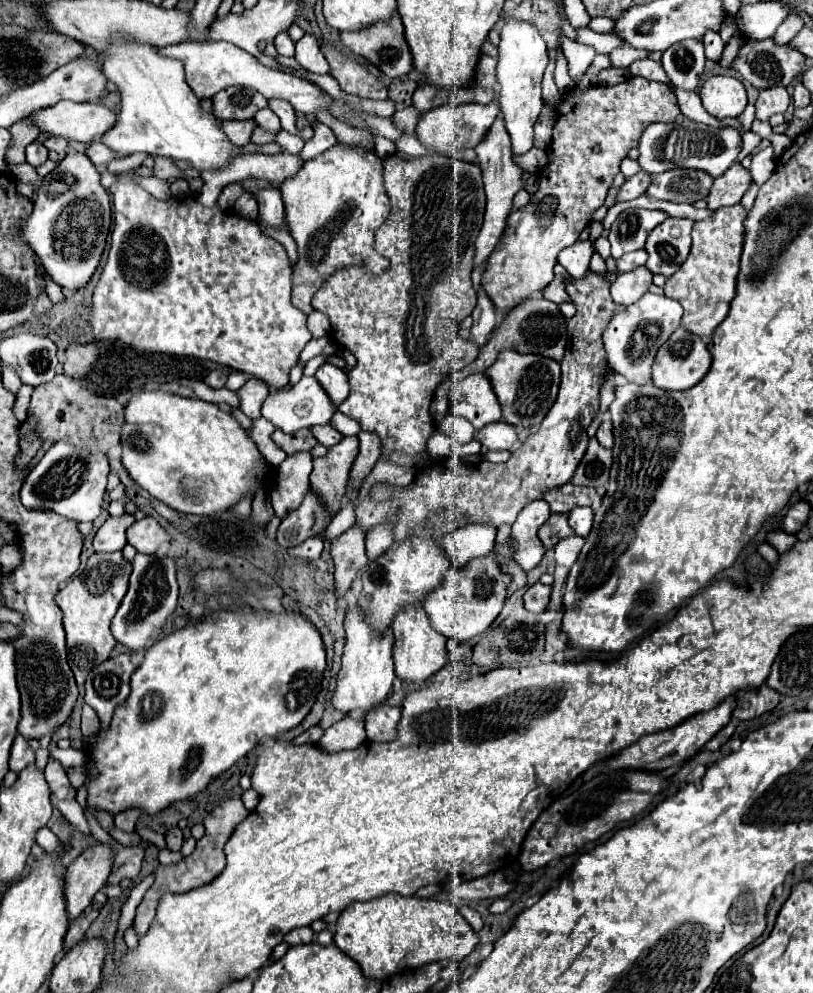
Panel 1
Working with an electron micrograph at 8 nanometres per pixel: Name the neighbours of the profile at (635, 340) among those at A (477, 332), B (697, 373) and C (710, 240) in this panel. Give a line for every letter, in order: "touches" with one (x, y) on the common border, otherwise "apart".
A: apart
B: touches (663, 345)
C: touches (676, 301)

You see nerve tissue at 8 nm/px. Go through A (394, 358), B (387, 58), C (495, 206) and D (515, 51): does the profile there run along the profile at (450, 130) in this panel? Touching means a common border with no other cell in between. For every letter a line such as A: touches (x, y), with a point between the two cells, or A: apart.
A: touches (440, 154)
B: apart
C: touches (487, 131)
D: touches (498, 105)

